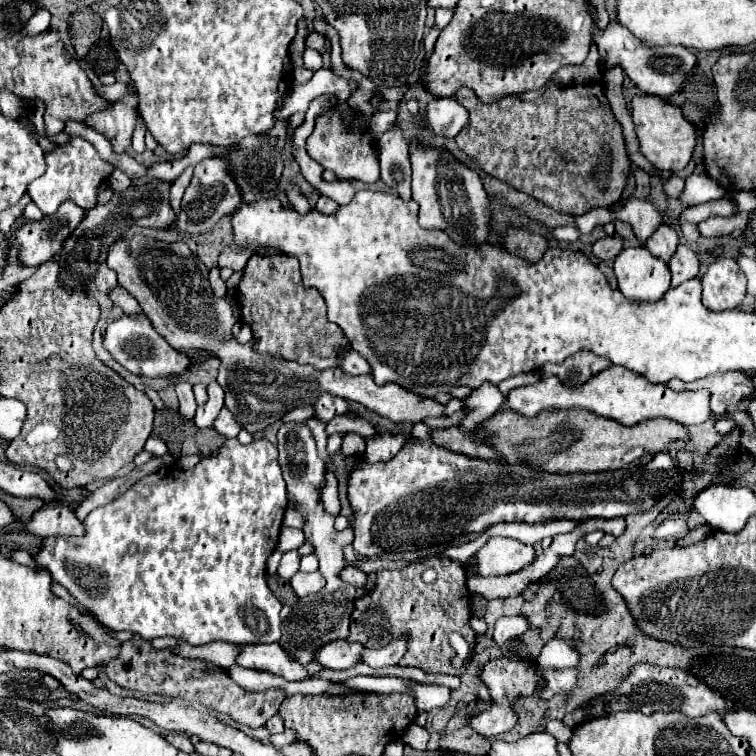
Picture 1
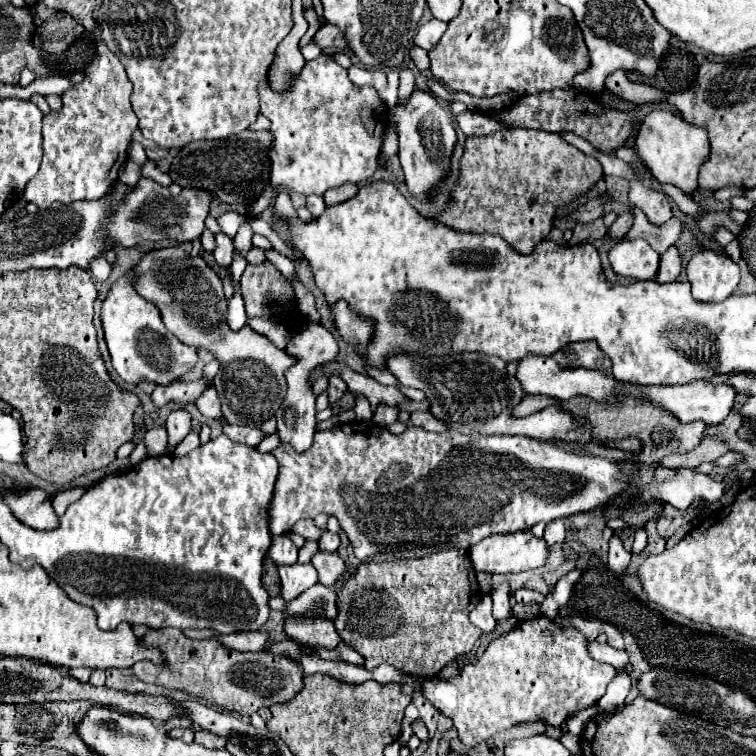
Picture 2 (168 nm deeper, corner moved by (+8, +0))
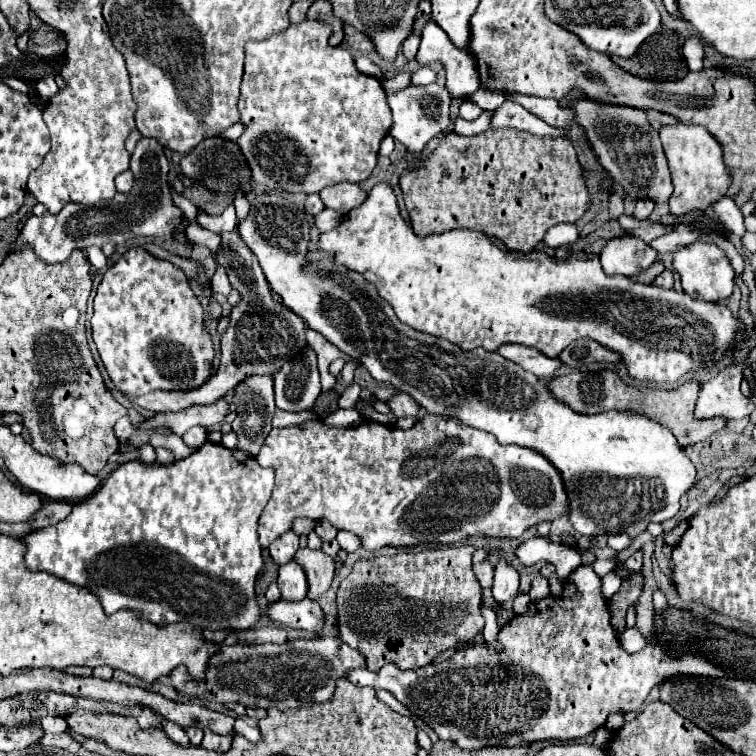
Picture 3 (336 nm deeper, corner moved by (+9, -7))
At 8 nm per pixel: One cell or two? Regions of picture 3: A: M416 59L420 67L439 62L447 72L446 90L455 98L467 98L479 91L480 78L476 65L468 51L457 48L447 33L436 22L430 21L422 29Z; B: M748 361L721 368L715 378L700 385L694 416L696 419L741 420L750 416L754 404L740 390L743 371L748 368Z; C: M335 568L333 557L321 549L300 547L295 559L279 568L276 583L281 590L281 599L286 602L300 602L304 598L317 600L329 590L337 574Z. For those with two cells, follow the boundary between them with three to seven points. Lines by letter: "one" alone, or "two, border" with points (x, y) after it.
A: one
B: one
C: two, border (294, 559), (306, 577), (307, 597)

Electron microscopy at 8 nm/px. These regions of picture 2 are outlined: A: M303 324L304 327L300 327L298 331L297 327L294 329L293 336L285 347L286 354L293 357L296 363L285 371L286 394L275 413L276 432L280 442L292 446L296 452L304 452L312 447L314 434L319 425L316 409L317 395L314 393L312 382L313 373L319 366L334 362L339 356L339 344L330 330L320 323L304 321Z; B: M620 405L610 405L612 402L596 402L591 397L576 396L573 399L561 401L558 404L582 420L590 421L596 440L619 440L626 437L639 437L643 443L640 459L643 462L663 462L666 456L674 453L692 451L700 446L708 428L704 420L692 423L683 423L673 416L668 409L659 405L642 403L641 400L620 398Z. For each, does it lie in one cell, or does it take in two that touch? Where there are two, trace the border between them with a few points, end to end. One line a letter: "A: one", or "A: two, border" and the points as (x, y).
A: one
B: one

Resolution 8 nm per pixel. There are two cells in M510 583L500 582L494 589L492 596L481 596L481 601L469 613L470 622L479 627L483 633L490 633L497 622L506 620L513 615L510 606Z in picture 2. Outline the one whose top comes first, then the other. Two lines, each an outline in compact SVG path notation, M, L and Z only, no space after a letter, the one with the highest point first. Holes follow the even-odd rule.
M507 580L500 582L500 585L492 593L494 620L501 622L513 615L510 606L510 583Z
M481 596L481 601L469 613L470 622L479 627L483 633L490 633L495 629L497 621L493 616L493 602L491 596Z

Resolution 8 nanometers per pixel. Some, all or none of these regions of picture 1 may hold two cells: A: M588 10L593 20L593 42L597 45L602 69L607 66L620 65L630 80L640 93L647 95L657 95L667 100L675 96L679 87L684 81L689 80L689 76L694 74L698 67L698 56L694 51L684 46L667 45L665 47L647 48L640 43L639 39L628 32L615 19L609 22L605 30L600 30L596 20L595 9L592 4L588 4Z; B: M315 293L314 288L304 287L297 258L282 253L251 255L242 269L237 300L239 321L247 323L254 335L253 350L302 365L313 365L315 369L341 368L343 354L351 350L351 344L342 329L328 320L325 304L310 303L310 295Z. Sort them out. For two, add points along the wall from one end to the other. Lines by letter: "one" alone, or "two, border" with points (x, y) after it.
A: one
B: one

